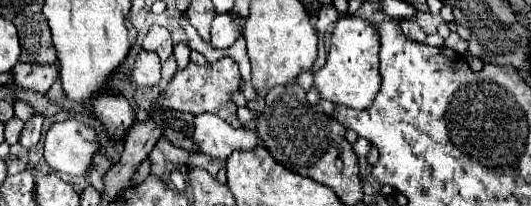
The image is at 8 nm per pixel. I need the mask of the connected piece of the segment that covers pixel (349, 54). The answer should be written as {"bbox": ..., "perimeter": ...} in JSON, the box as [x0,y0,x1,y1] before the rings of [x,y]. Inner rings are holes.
{"bbox":[313,17,381,109],"perimeter":[[[341,17],[335,23],[331,35],[331,49],[327,53],[325,65],[313,73],[313,87],[319,91],[321,99],[327,99],[335,105],[347,105],[353,109],[367,109],[375,101],[375,95],[381,87],[379,73],[379,37],[369,21],[359,17]]]}

